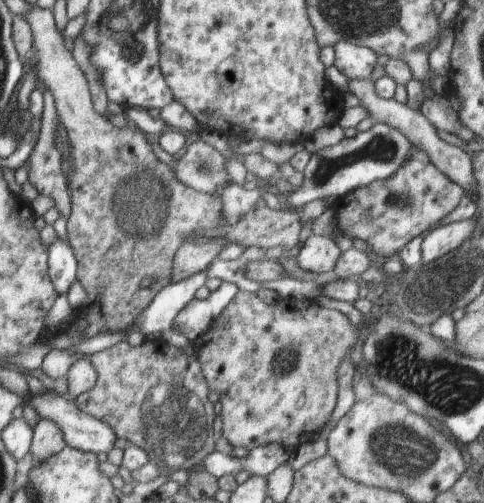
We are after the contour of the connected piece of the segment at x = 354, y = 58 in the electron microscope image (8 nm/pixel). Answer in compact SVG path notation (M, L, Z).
M350 42L334 46L337 70L351 80L369 80L377 64L377 54L370 48Z

